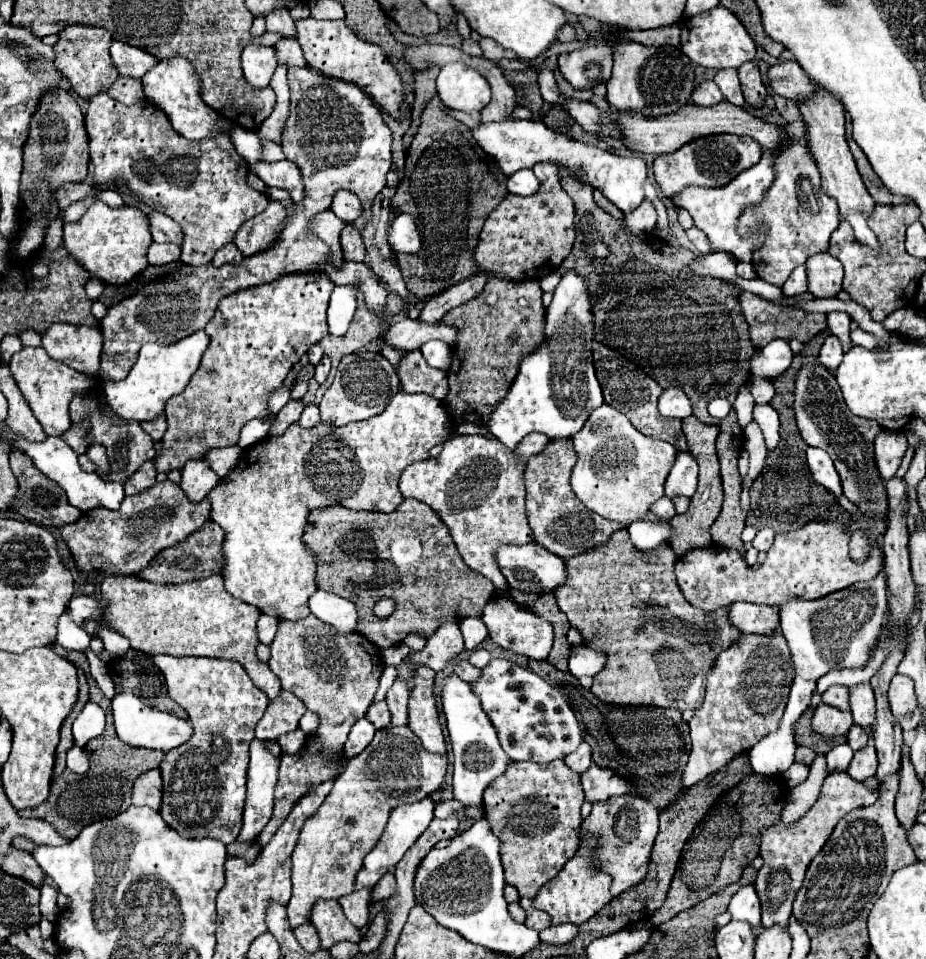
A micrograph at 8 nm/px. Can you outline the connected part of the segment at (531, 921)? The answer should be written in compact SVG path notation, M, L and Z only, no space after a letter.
M520 898L520 906L524 908L526 912L526 926L528 928L534 928L534 930L544 930L550 926L550 916L538 908L534 908L534 902L532 900L526 900L526 898Z

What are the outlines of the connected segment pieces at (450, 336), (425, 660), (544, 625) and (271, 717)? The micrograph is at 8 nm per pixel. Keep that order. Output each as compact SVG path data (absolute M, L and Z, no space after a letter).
M402 318L402 320L390 324L390 328L376 342L390 344L392 348L410 352L434 338L446 342L448 346L454 346L456 330L450 326L444 326L444 324L424 324L424 322L418 322L412 318Z
M444 622L438 630L426 640L426 646L420 652L410 652L412 664L424 664L432 670L444 670L448 660L456 658L464 650L462 634L456 622Z
M494 596L486 604L486 608L482 610L480 620L486 624L488 636L492 638L492 642L496 642L500 648L510 650L510 652L520 654L520 656L526 656L526 658L536 658L536 660L548 658L550 648L552 648L552 628L550 628L550 622L542 620L542 616L526 610L524 606L520 606L512 598Z
M282 690L278 694L278 700L272 700L262 716L262 720L256 726L256 738L260 740L278 740L278 736L286 732L294 732L298 728L298 720L304 714L306 706L300 698L296 698L292 692Z

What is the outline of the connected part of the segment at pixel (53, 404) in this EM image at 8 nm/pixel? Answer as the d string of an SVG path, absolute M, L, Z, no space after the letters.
M22 348L20 352L16 352L10 360L10 372L12 378L16 380L20 392L24 394L26 402L30 404L36 420L42 424L44 432L50 436L62 436L62 432L66 432L72 424L70 424L70 416L68 416L68 404L70 400L84 392L92 380L86 374L80 374L72 368L68 368L64 362L56 362L54 358L50 358L46 354L44 348Z

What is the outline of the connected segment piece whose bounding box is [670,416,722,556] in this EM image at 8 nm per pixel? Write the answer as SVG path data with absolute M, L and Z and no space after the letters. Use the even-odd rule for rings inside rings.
M688 416L686 420L682 420L682 428L688 440L688 448L690 454L696 458L699 467L698 490L690 500L690 508L684 514L678 514L670 520L672 528L674 528L674 538L670 542L672 550L676 556L684 556L690 550L698 550L698 548L710 548L712 536L710 536L710 526L714 524L714 520L718 518L722 508L722 480L720 475L720 466L718 466L718 456L716 456L716 438L718 438L718 428L702 424L696 416Z

